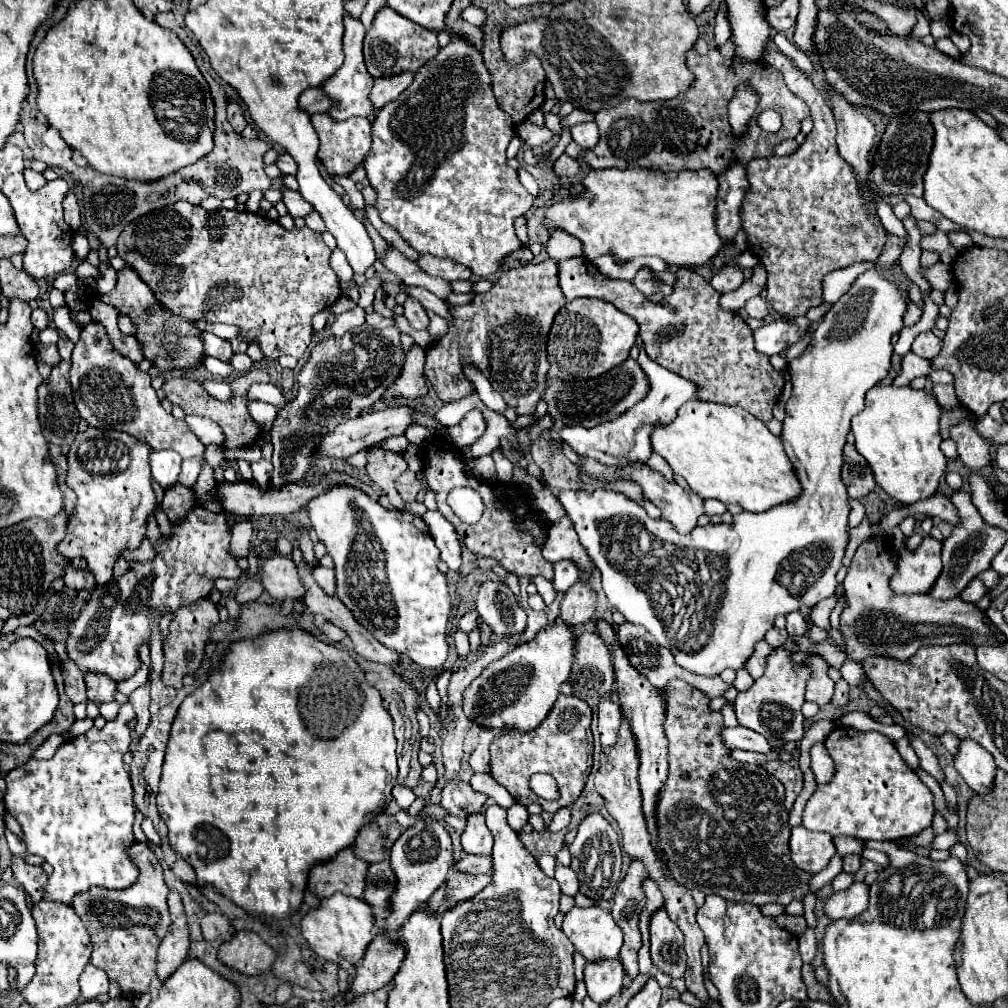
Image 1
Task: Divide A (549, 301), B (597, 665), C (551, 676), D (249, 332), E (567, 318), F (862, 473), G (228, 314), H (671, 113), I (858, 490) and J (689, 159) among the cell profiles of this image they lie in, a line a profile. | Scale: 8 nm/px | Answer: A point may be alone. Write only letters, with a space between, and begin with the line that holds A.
A
B
C
D G
E
F I
H J

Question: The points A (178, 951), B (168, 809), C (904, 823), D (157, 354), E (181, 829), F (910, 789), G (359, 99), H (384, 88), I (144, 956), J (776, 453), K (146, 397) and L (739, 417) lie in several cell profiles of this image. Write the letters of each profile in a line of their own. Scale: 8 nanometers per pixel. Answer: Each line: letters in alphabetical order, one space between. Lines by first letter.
A
B E
C F
D
G
H
I
J L
K

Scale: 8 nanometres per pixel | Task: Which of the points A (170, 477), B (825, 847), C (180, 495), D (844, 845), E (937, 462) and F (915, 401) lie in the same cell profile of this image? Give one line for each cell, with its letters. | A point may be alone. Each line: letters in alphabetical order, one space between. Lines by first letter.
A
B
C
D
E F

